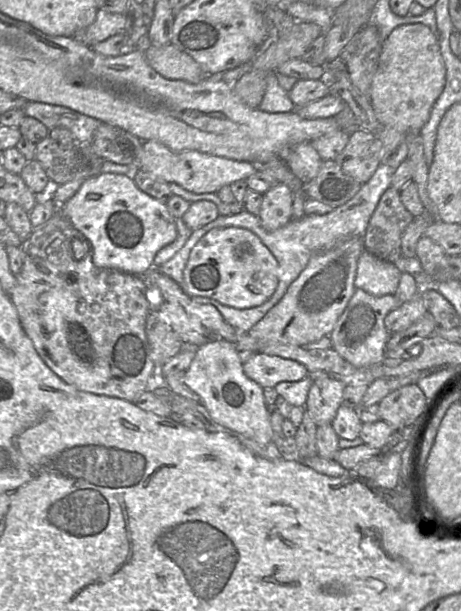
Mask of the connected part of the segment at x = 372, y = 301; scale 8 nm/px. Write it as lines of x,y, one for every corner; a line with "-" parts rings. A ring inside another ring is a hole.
356,288
329,335
332,348
356,367
366,367
381,362
384,358
386,343
391,337
391,333
384,325
384,319
399,305
394,295
377,297

